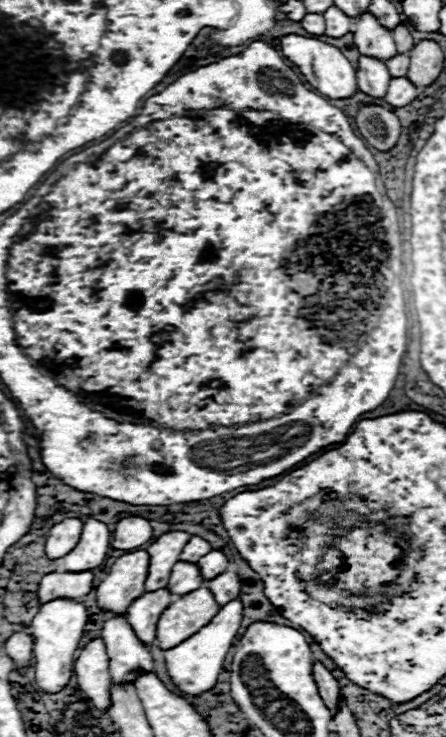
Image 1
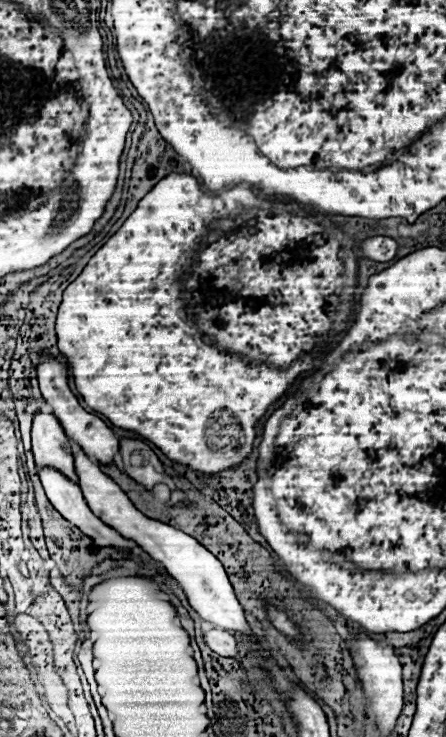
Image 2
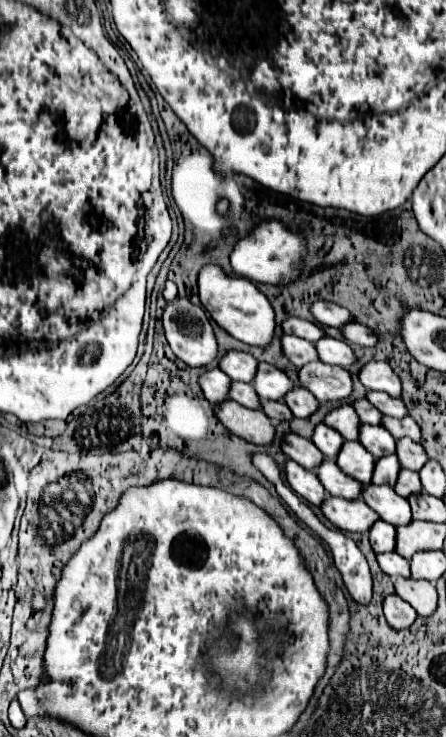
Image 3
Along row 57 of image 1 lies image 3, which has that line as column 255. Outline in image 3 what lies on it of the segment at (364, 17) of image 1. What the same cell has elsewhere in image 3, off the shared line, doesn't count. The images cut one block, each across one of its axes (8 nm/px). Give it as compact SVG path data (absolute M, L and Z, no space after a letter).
M266 362L258 364L252 386L262 400L280 400L280 398L284 398L284 394L288 390L294 388L294 384L288 380L288 376L282 370L278 370Z

